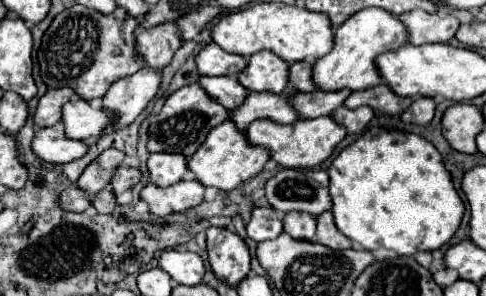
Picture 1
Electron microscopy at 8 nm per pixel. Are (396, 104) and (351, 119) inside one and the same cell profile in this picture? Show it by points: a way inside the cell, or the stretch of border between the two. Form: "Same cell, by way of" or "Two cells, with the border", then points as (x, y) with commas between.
Two cells, with the border (344, 105), (347, 108), (352, 109), (359, 108), (359, 106), (368, 106), (373, 108), (373, 110), (376, 110), (376, 113)

